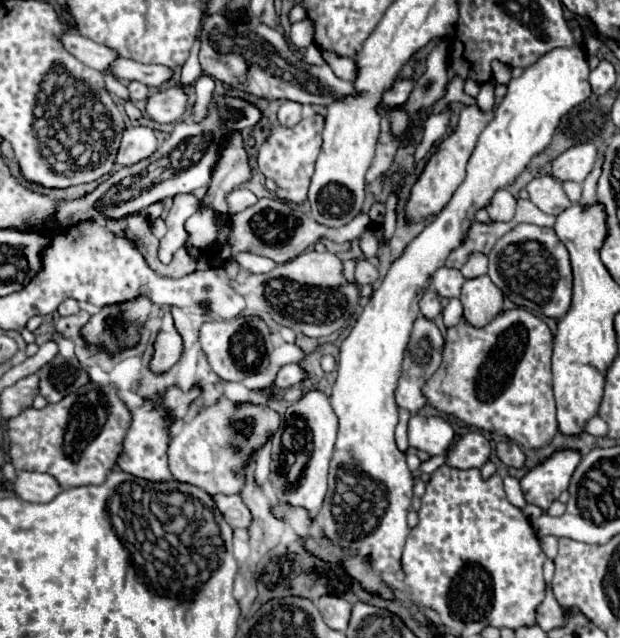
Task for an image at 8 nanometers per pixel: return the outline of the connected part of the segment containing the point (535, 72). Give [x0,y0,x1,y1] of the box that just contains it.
[318,18,592,574]

